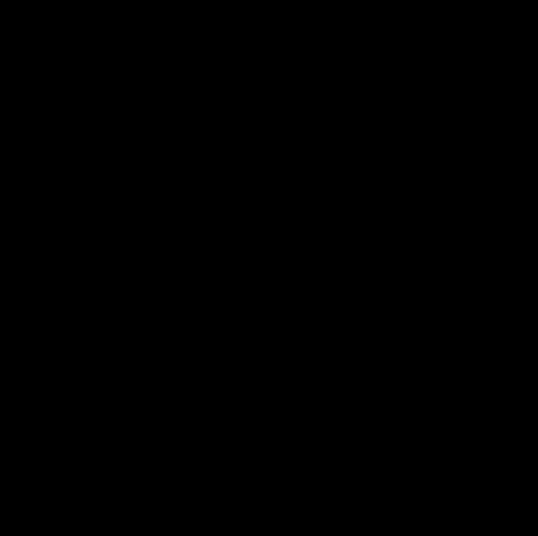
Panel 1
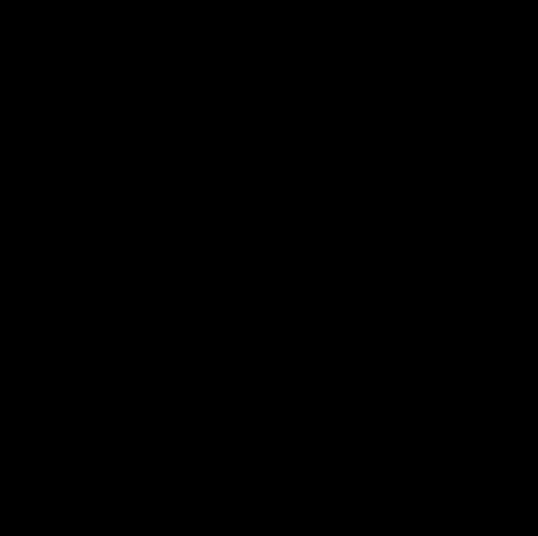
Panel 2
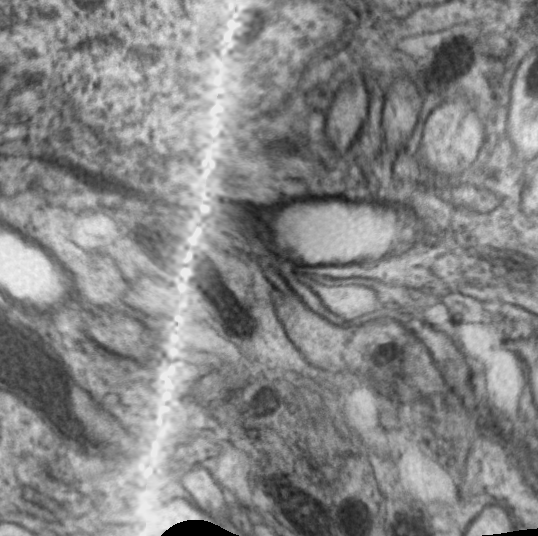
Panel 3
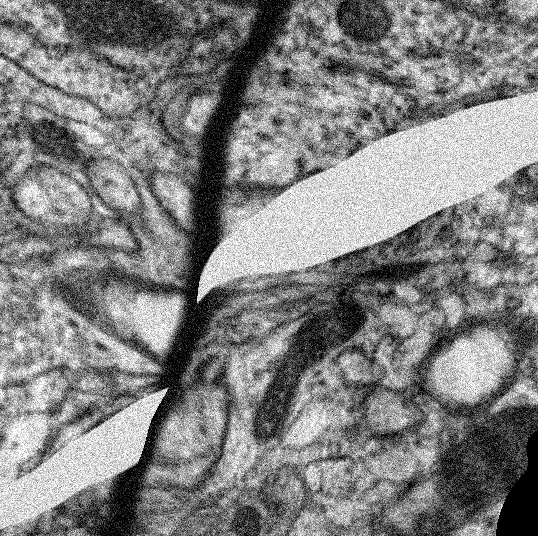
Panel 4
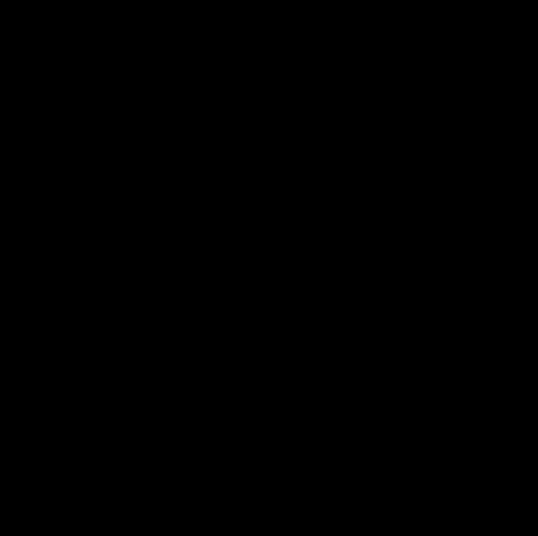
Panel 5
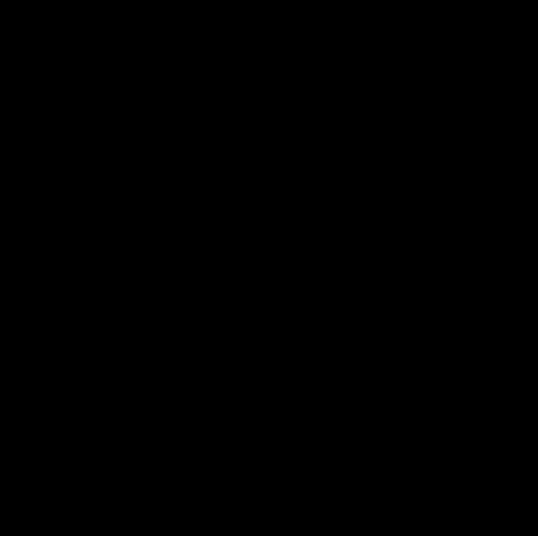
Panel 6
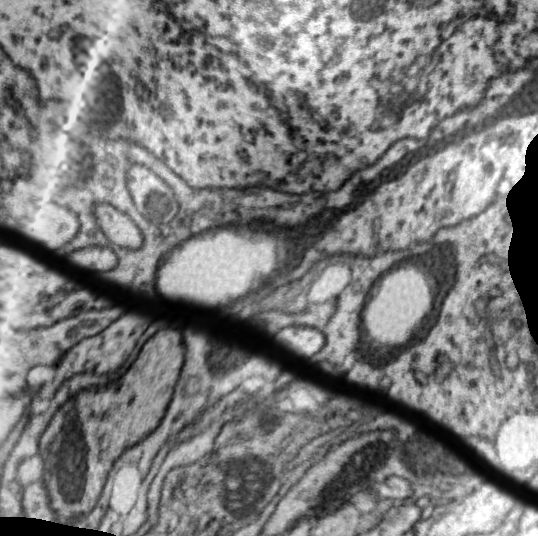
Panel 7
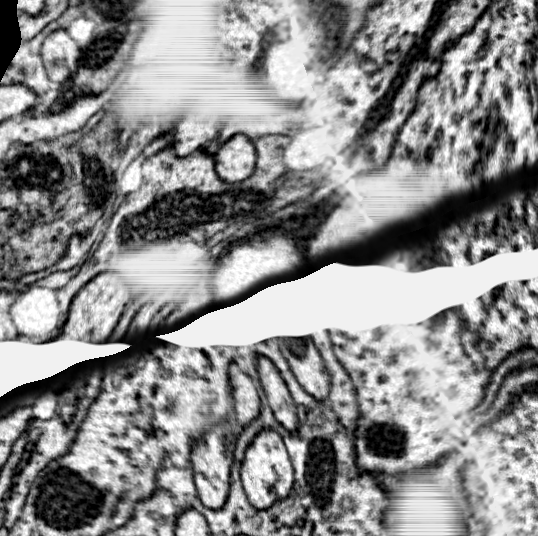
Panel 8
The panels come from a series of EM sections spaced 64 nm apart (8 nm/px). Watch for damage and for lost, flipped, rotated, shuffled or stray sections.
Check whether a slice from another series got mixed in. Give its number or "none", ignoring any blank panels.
none

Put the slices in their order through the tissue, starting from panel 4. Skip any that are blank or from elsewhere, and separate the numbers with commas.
4, 3, 8, 7

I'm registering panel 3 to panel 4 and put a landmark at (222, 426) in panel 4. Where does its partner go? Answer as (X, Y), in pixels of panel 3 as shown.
(281, 318)

